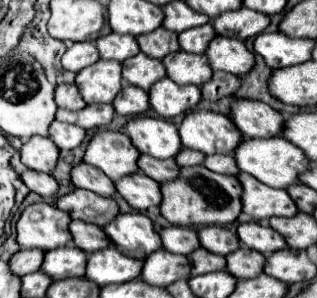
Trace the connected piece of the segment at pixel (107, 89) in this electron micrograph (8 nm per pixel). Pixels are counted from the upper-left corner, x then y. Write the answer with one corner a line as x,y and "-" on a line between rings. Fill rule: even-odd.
98,60
76,74
76,86
86,104
112,104
122,90
122,64

